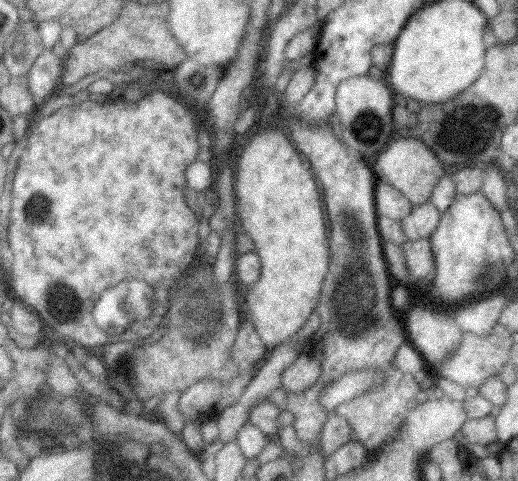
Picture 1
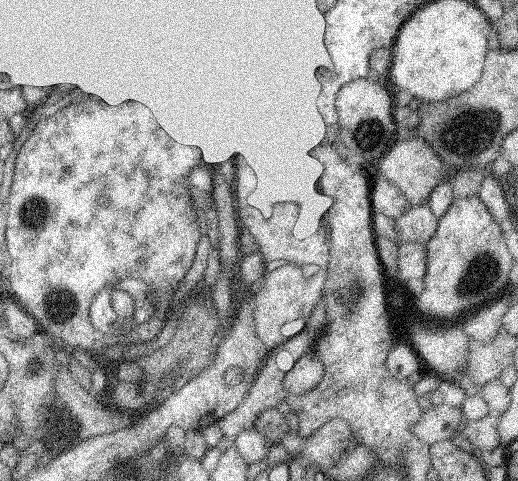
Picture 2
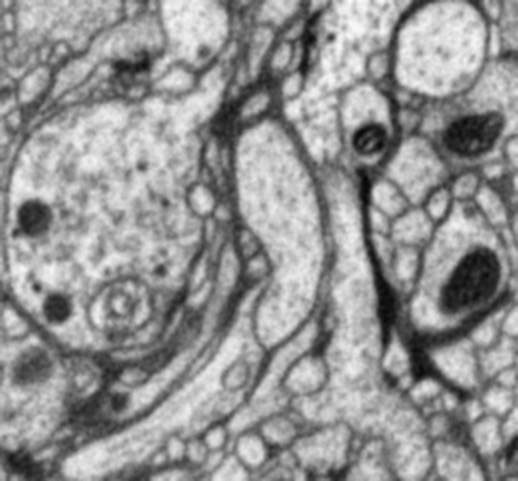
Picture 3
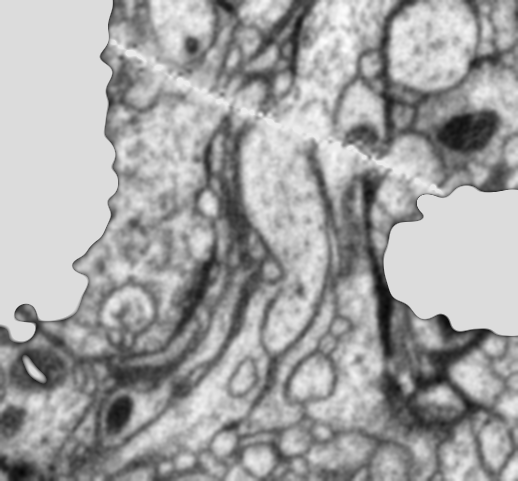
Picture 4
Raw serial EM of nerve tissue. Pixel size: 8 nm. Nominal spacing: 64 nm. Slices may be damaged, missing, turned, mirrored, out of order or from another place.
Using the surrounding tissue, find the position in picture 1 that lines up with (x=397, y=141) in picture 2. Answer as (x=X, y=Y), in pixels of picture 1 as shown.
(x=397, y=141)

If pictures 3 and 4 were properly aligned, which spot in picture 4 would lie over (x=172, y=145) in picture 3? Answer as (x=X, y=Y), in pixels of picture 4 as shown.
(x=179, y=149)

